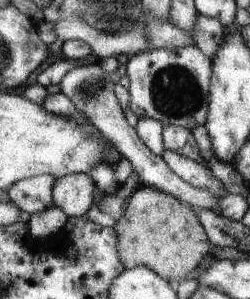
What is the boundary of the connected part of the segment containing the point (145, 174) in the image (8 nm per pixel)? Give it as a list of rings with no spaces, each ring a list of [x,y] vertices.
[[[85,64],[85,66],[77,66],[69,72],[65,72],[63,80],[59,82],[61,93],[70,97],[74,101],[75,108],[79,112],[83,112],[90,122],[103,134],[107,136],[120,152],[121,157],[131,162],[132,168],[139,174],[141,184],[151,184],[153,188],[162,189],[171,196],[178,197],[180,201],[191,206],[196,212],[198,210],[216,210],[219,208],[220,198],[215,198],[212,192],[205,188],[195,188],[192,184],[181,180],[177,174],[169,170],[169,166],[165,164],[165,160],[161,155],[156,155],[143,144],[138,137],[137,131],[129,125],[119,100],[115,96],[115,83],[111,81],[111,74],[105,72],[101,65]]]

